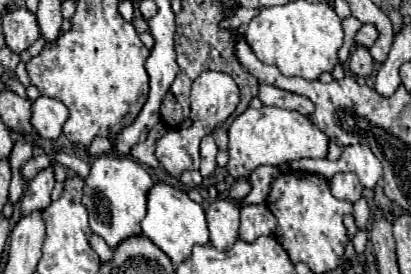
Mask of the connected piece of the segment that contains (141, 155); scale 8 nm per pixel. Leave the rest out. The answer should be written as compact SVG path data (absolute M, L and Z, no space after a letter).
M158 123L146 137L144 143L136 143L136 147L132 147L130 151L130 157L136 159L138 163L144 163L148 167L158 167L158 159L154 155L154 149L156 149L156 143L158 139L168 131L168 127L164 123Z

